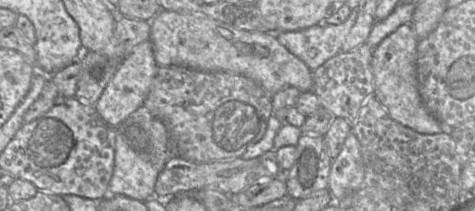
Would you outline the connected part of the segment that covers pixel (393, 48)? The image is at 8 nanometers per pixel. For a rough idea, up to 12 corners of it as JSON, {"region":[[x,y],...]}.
{"region":[[405,23],[373,48],[373,95],[393,120],[442,132],[419,92]]}

